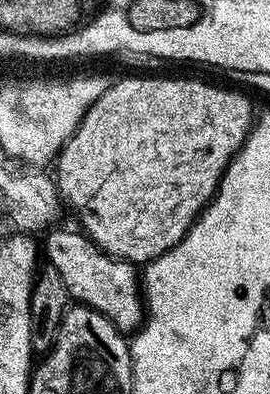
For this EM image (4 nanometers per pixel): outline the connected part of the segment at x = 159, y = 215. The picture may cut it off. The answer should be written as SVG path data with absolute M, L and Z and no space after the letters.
M127 77L116 85L115 82L108 84L101 99L97 99L97 103L93 103L91 110L83 116L75 134L66 141L53 162L53 181L59 188L64 206L70 212L71 209L75 212L75 217L79 220L78 228L86 232L97 248L110 257L119 257L122 261L130 261L136 267L143 267L147 262L156 261L158 257L165 255L165 251L173 248L191 230L195 218L211 204L211 198L219 188L219 180L223 177L227 164L234 159L245 143L252 124L251 101L235 89L222 89L219 85L210 85L207 81L194 81L191 77Z

